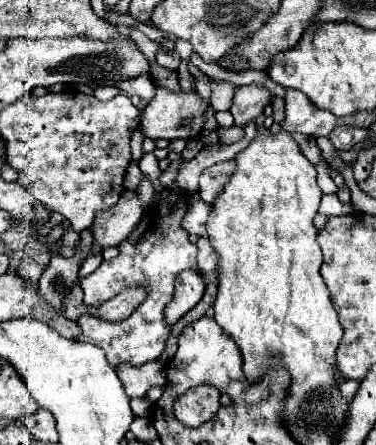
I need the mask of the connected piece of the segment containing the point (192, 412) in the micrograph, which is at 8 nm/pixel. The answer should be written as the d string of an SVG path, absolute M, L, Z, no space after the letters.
M195 386L181 394L175 402L175 418L179 418L185 426L199 426L215 416L219 410L219 396L221 392L213 386Z

